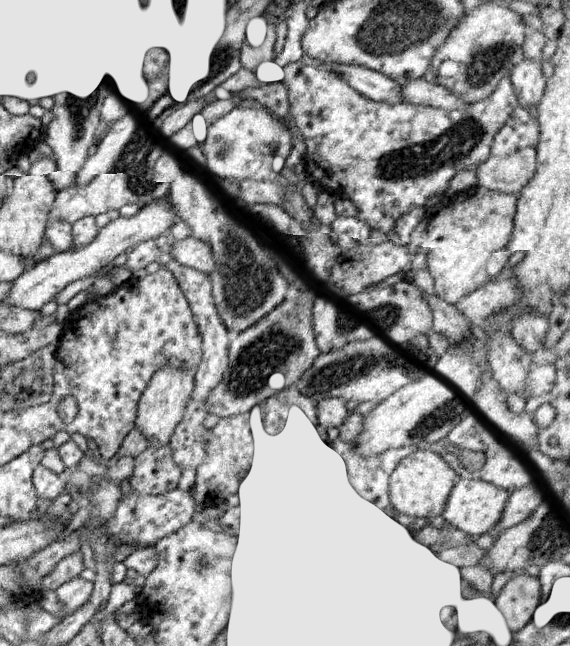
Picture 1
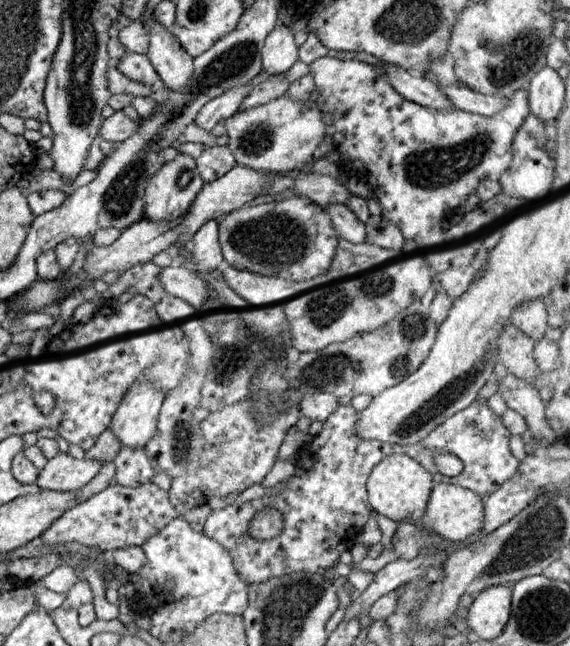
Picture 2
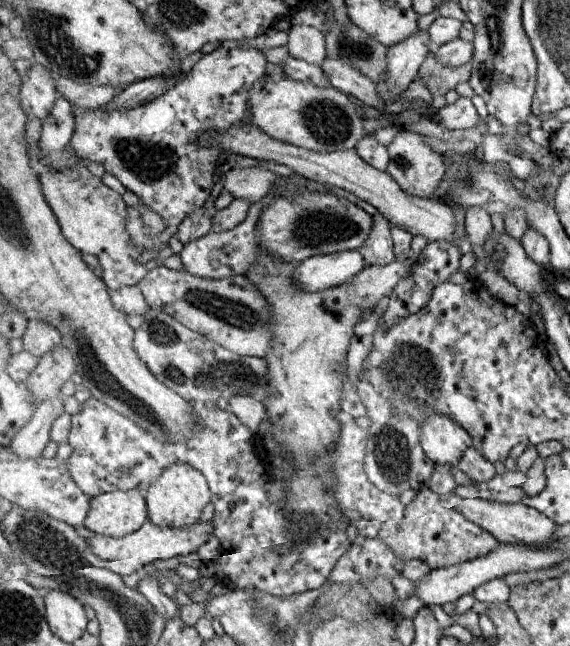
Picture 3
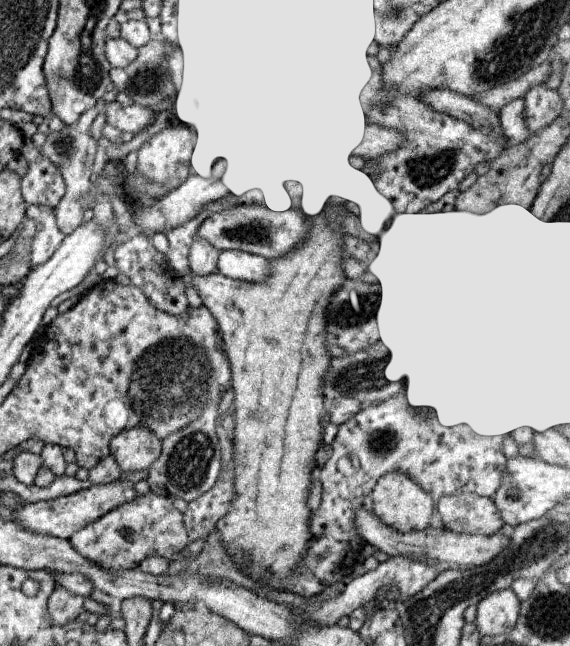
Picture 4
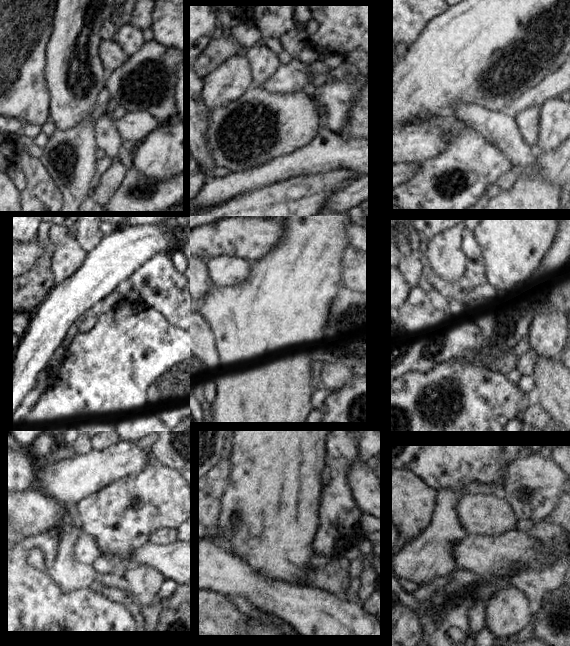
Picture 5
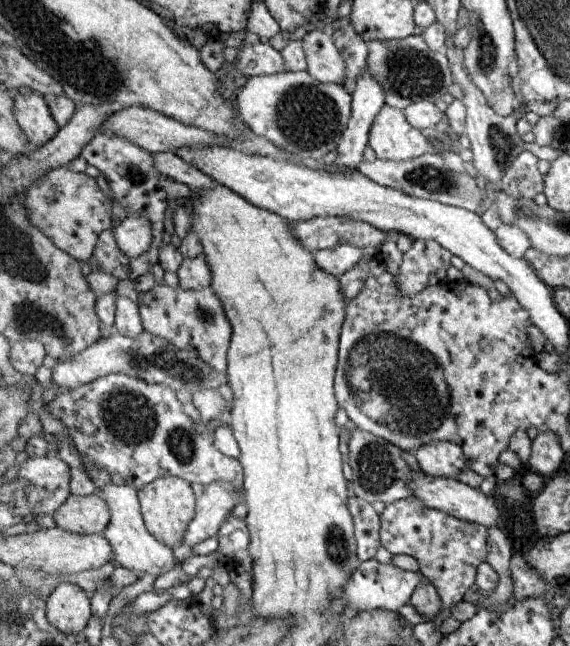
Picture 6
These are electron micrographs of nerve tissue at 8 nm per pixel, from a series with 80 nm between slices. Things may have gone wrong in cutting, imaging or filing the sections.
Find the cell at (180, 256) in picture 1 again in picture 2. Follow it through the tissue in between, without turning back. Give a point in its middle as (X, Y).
(179, 281)

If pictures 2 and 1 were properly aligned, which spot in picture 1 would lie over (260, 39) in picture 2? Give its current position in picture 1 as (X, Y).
(238, 38)

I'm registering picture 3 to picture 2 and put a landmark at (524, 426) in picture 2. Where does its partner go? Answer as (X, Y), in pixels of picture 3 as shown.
(52, 432)

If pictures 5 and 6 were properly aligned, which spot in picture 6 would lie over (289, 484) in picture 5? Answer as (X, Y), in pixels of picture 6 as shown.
(284, 512)

